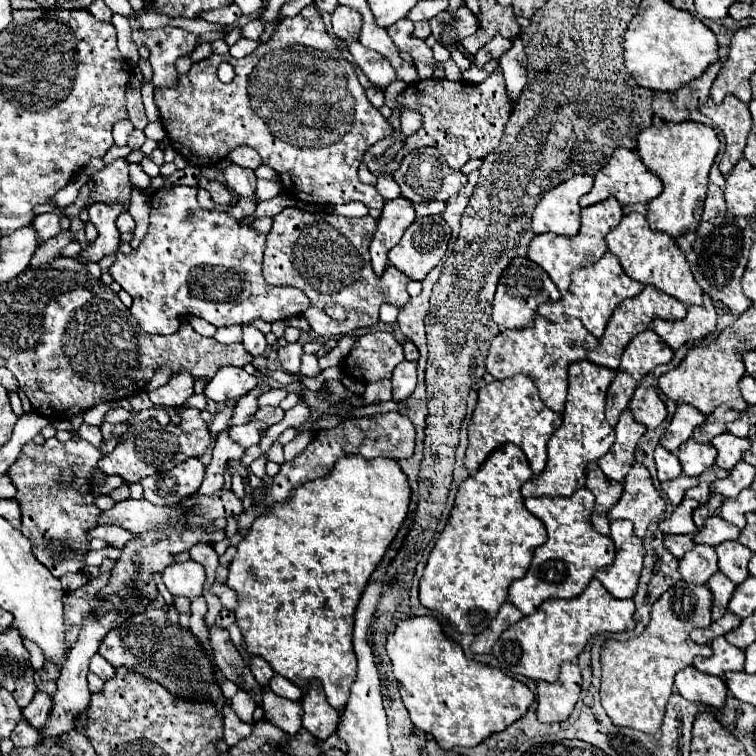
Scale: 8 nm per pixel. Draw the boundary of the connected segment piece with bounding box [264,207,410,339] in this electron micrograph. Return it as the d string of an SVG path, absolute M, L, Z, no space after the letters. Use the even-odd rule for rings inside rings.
M288 207L274 217L272 231L268 233L266 251L264 251L264 279L270 285L298 287L308 295L308 299L312 301L312 307L304 313L304 317L310 323L312 331L316 331L320 337L326 337L326 339L338 337L338 335L344 337L354 333L356 329L372 327L378 321L378 309L382 303L392 303L396 307L402 307L404 303L410 301L410 295L406 291L408 277L402 271L398 271L392 265L384 271L382 277L376 277L376 273L372 271L368 245L374 237L374 231L376 231L376 219L372 219L370 215L352 219L352 217L340 217L340 215L328 215L328 213L308 213L296 207ZM328 303L342 305L348 311L348 319L334 321L332 317L328 317L324 313L324 307Z

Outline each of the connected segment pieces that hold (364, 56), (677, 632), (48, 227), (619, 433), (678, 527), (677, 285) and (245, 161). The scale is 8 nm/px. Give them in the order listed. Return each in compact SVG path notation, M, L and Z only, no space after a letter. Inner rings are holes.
M358 41L350 43L348 51L352 53L354 61L360 65L364 75L372 83L386 87L386 85L390 85L396 79L396 71L392 69L390 61L384 55L378 55L376 51L370 51L370 49L362 47L362 43L358 43Z
M706 585L670 587L652 605L652 619L642 635L628 641L608 639L600 651L602 685L600 701L616 725L632 727L648 735L660 735L660 725L668 697L672 695L674 675L688 667L696 655L708 657L710 645L692 643L688 637L696 627L710 627L712 591Z
M60 209L58 213L42 213L34 219L32 227L34 227L34 231L38 231L38 245L42 245L44 241L48 241L50 237L54 237L62 231L60 225L58 225L62 215L64 215L64 211Z
M624 409L614 431L616 441L610 447L610 451L602 459L598 459L598 465L608 479L622 481L634 463L634 449L640 437L646 433L646 427L638 423L628 409Z
M684 499L670 517L660 521L662 533L696 533L698 527L692 521L692 511L698 507L694 499Z
M630 213L626 215L618 227L614 227L606 235L606 243L610 247L610 253L614 253L620 259L620 265L624 267L626 275L644 283L644 285L654 285L662 289L664 293L670 293L672 297L680 299L686 307L688 305L700 305L702 303L702 289L696 283L686 257L678 249L672 237L666 233L654 233L648 227L648 221L640 213Z
M236 147L234 151L230 151L228 161L236 163L236 165L242 165L242 167L248 167L248 169L256 169L262 163L260 155L250 147Z

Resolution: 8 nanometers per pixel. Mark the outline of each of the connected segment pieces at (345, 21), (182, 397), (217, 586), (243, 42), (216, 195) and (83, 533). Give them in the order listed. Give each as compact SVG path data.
M338 5L332 13L332 31L334 35L338 35L340 39L358 39L360 35L360 27L362 27L362 17L358 15L358 11L350 9L350 7L342 7Z
M176 371L166 385L150 391L148 397L156 407L180 407L192 393L194 377L190 375L190 371Z
M214 583L214 585L212 585L212 593L216 593L216 595L220 597L220 601L222 601L222 605L224 605L226 609L234 611L234 605L238 603L238 597L236 597L236 593L234 593L230 587L226 587L226 585L222 585L222 583Z
M240 39L236 45L230 47L230 55L232 57L246 57L250 55L260 43L258 41L250 41L250 39Z
M200 175L200 187L204 187L204 189L210 191L212 201L214 201L216 205L224 205L224 207L230 205L232 193L230 193L220 181L216 181L216 179L214 179L214 181L208 181L204 175Z
M80 437L66 443L46 439L42 445L30 441L26 447L22 447L18 459L8 469L10 481L18 491L14 499L20 503L22 511L20 531L30 539L34 557L58 579L66 573L74 573L74 567L84 563L84 555L90 551L88 531L98 527L100 515L100 509L94 503L96 493L108 495L124 483L120 477L106 477L98 491L92 489L92 471L96 469L100 457L100 451Z

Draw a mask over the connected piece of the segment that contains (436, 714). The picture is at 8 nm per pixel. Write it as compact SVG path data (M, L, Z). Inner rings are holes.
M410 617L396 625L396 631L386 639L388 657L392 659L394 675L400 685L404 707L410 713L412 723L424 733L434 735L442 749L454 747L476 747L486 741L492 733L500 733L522 717L534 701L534 693L520 681L504 675L500 669L482 665L464 655L462 647L452 641L440 627L436 617Z

